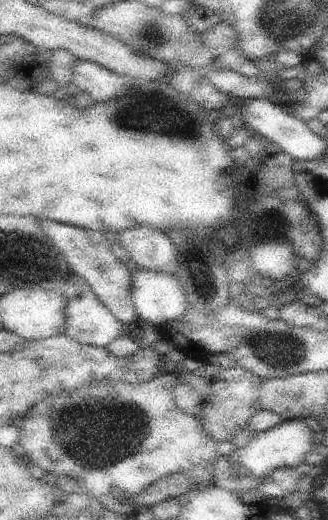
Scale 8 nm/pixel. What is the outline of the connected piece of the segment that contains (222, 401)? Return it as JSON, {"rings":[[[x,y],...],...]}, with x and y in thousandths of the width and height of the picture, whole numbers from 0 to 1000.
{"rings":[[[704,704],[668,713],[646,731],[643,754],[625,765],[610,802],[625,831],[662,852],[674,848],[710,852],[723,835],[756,823],[759,812],[753,808],[799,785],[790,773],[796,738],[796,727],[741,704]]]}

